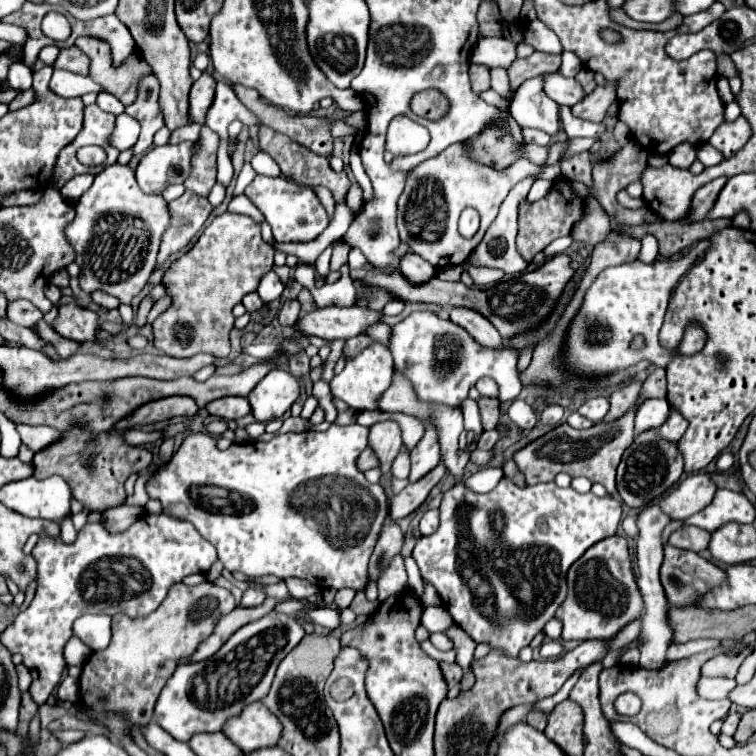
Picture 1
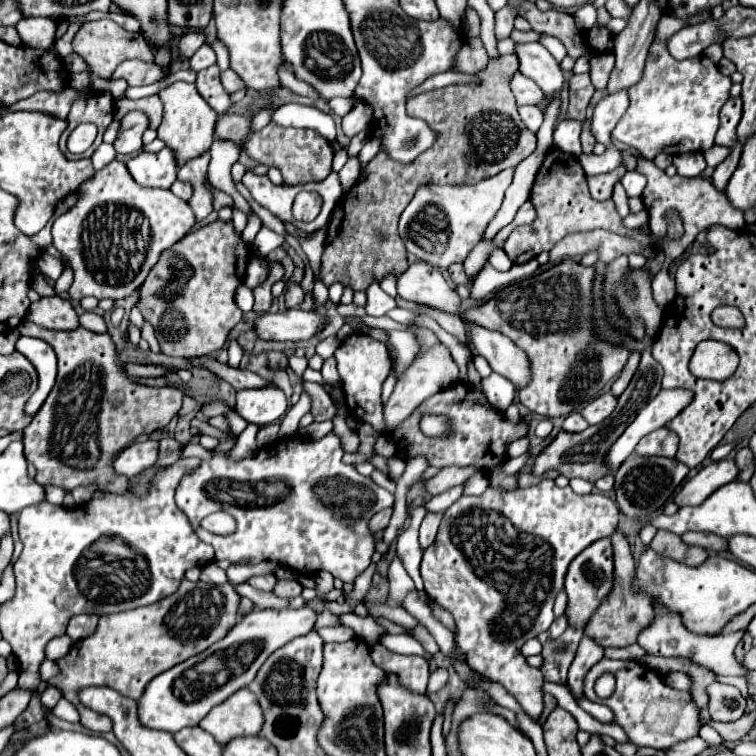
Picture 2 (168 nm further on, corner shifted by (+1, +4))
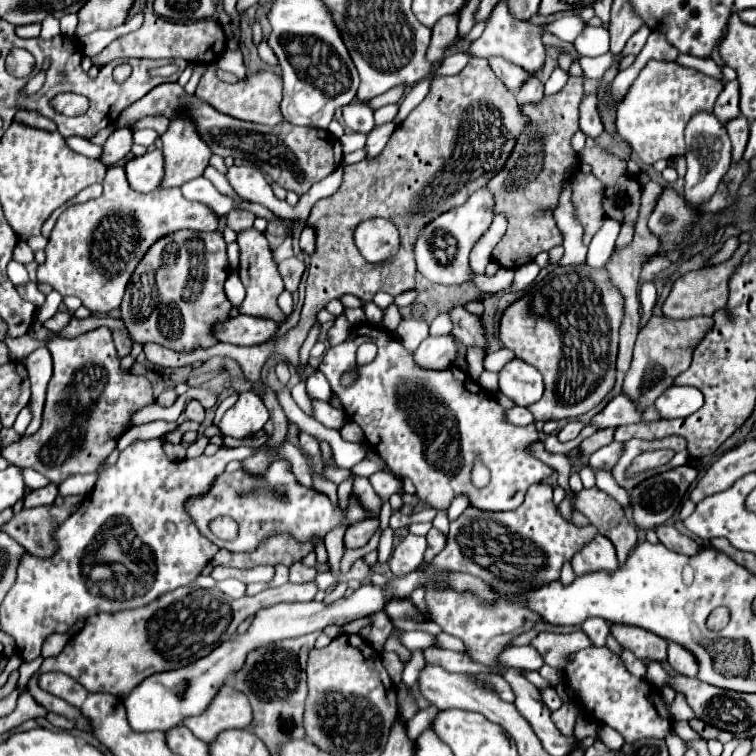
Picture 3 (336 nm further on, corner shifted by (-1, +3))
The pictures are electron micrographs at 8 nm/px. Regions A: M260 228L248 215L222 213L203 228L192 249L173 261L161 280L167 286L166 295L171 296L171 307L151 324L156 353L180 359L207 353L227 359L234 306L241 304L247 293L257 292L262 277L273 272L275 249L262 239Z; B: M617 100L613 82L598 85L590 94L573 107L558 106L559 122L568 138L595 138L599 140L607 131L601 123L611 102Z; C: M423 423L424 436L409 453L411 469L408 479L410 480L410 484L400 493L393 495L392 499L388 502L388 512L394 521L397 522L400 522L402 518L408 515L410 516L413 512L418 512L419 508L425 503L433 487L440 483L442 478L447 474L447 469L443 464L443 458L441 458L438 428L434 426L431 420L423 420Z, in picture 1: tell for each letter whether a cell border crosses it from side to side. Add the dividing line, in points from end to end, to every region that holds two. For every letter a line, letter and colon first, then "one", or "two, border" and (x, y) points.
A: one
B: two, border (571, 107), (570, 112), (574, 116), (600, 122)
C: two, border (440, 457), (435, 466), (410, 483)

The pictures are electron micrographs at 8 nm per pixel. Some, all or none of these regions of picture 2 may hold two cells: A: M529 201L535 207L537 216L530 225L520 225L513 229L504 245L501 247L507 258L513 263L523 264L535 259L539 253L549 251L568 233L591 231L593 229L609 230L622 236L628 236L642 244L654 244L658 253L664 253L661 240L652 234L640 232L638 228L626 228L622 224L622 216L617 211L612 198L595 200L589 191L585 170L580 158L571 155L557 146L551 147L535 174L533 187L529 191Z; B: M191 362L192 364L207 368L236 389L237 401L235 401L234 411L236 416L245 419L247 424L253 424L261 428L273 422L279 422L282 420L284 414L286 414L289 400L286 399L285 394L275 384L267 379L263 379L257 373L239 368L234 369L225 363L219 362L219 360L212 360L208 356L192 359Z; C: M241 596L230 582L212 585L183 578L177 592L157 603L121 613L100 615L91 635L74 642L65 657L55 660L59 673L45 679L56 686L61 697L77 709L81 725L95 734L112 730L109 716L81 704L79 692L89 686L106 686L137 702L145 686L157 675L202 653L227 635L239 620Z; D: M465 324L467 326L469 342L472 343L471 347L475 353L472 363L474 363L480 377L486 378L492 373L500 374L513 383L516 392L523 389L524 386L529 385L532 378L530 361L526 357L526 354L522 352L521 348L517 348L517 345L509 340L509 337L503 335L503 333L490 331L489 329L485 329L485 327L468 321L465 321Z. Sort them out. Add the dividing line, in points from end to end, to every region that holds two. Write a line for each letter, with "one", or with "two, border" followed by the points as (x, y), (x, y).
A: one
B: two, border (275, 386), (245, 388), (236, 391)
C: one
D: two, border (475, 354), (480, 354), (488, 362), (493, 372)

